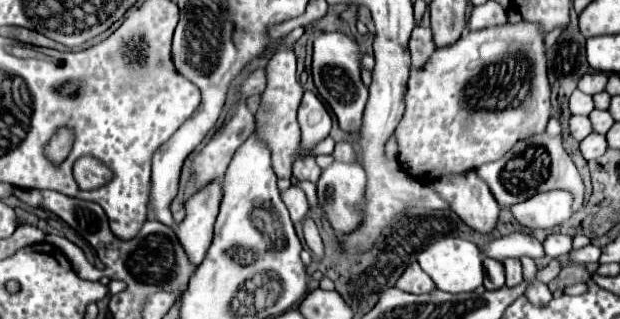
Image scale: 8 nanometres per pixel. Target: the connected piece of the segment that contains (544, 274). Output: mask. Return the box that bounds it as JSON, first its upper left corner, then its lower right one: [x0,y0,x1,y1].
[535,260,561,284]

